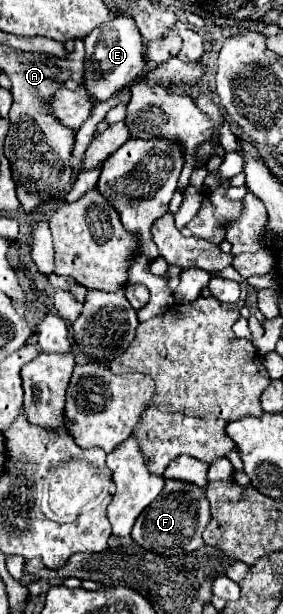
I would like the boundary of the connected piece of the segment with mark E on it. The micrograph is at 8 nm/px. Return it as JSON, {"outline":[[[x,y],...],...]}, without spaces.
{"outline":[[[114,16],[108,24],[92,30],[86,38],[86,66],[84,66],[84,86],[88,94],[96,100],[108,100],[120,88],[128,86],[144,68],[144,38],[132,22],[132,16]]]}

